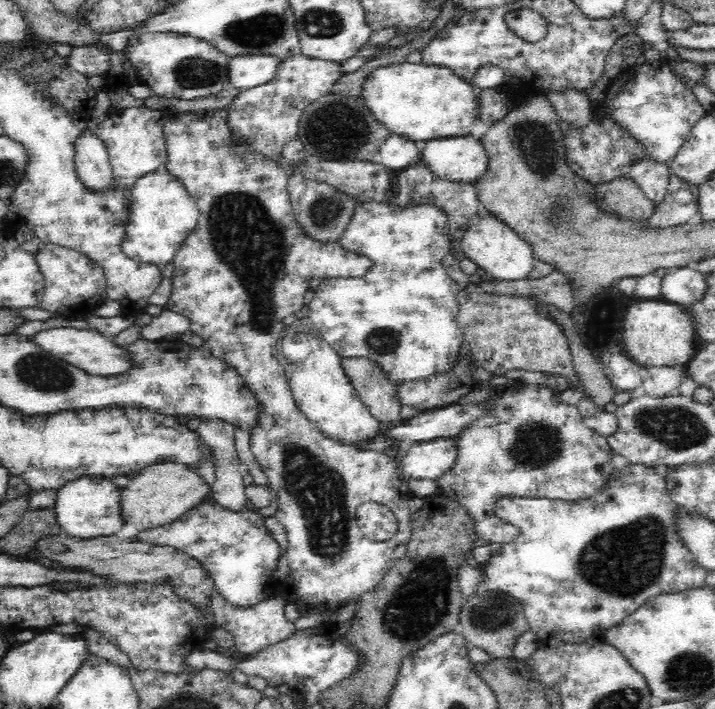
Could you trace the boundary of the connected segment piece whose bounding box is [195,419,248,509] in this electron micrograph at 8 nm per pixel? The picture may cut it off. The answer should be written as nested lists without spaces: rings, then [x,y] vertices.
[[[216,419],[203,420],[195,429],[195,433],[199,436],[201,443],[207,446],[211,452],[215,464],[215,480],[211,486],[212,498],[218,499],[222,505],[232,507],[232,509],[244,506],[248,503],[245,493],[247,487],[243,484],[244,469],[236,451],[235,426]]]

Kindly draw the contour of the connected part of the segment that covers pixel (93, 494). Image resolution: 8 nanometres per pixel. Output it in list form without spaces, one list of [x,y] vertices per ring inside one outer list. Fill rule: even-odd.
[[[86,475],[57,489],[54,511],[64,535],[80,540],[116,534],[126,523],[122,510],[123,488],[112,482],[113,477]]]

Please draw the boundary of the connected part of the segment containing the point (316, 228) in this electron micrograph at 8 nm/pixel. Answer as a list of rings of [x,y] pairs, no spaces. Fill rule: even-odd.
[[[308,182],[306,192],[300,198],[292,198],[292,208],[296,212],[296,221],[303,226],[304,231],[321,242],[336,242],[348,229],[360,207],[365,204],[358,195],[346,193],[334,185],[325,182]]]

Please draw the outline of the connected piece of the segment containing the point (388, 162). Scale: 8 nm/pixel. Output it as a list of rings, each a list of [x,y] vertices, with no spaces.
[[[388,135],[379,150],[382,165],[388,170],[401,170],[409,164],[422,160],[416,141],[400,135]]]

